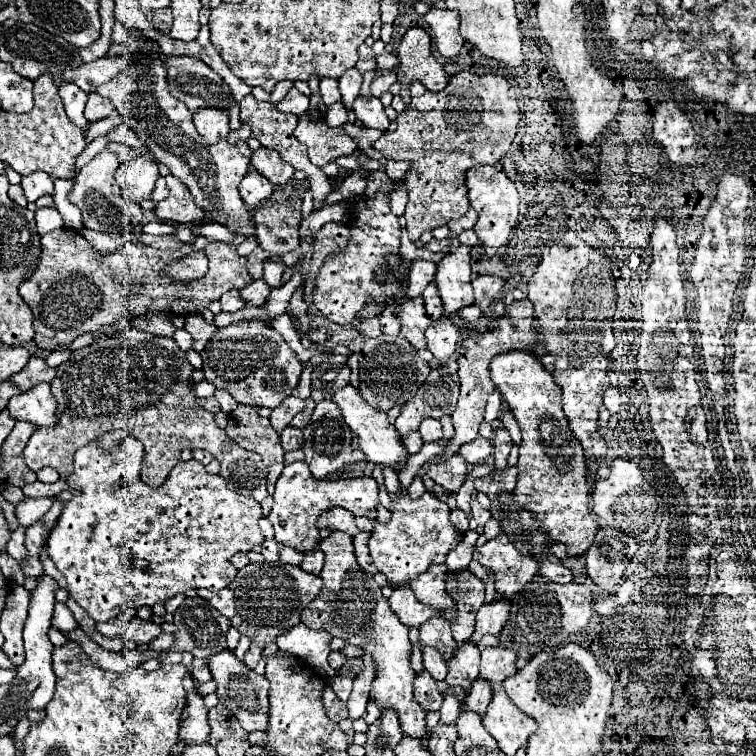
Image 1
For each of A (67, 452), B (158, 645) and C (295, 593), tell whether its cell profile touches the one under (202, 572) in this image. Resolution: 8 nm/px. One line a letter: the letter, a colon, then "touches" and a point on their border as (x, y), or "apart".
A: touches (139, 464)
B: apart
C: touches (222, 587)

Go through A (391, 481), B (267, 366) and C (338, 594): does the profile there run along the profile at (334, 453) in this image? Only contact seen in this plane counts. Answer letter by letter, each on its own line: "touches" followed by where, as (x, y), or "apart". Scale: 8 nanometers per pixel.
A: apart
B: apart
C: apart

